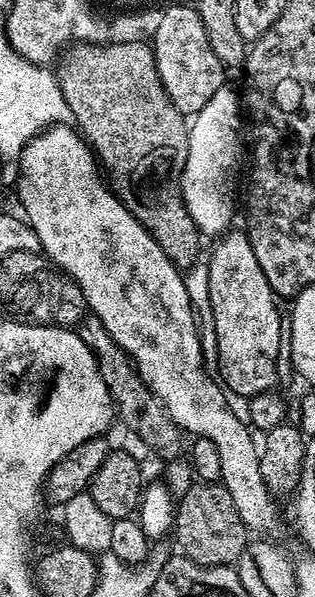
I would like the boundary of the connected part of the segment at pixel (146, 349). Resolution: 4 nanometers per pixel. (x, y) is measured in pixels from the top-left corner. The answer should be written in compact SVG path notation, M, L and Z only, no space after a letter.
M57 124L49 126L48 129L43 130L41 134L35 134L26 144L23 153L20 154L18 159L20 165L20 179L17 180L16 186L20 189L20 202L24 205L22 209L23 217L34 228L34 232L38 232L38 240L40 241L40 250L46 255L49 263L53 267L61 266L63 273L67 277L76 282L78 288L85 294L87 302L87 309L91 313L96 314L97 318L102 322L106 328L106 332L113 337L126 353L131 355L132 359L136 361L136 365L140 373L147 383L149 389L159 398L161 405L164 406L165 412L168 413L172 421L175 422L181 431L187 432L189 435L197 438L209 438L214 444L214 448L218 448L218 461L222 463L222 472L220 473L220 482L226 488L226 492L230 492L230 500L234 500L234 508L238 508L238 516L242 516L242 524L247 526L249 531L258 533L260 536L268 536L271 530L276 530L280 526L280 514L276 511L274 495L268 489L268 485L262 480L262 468L260 467L260 451L261 447L252 437L253 431L250 429L249 423L234 416L233 412L227 406L224 399L224 391L221 383L208 375L208 370L204 367L204 350L200 347L200 334L196 331L196 318L192 315L192 302L188 299L188 286L184 283L184 278L181 271L169 260L166 252L162 252L162 248L157 242L154 241L151 234L136 221L136 217L132 215L131 210L124 205L123 201L115 193L108 192L108 186L104 183L104 178L100 175L101 167L98 165L97 155L94 153L92 147L87 141L71 125Z

